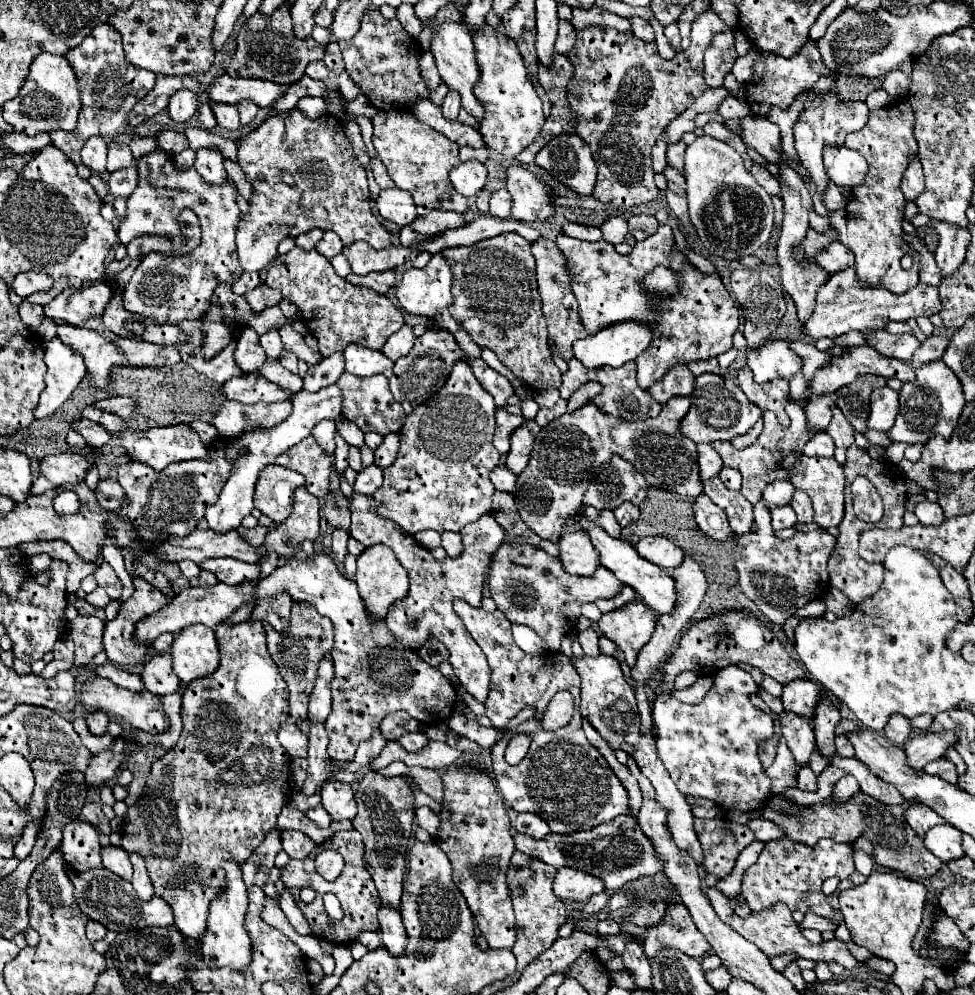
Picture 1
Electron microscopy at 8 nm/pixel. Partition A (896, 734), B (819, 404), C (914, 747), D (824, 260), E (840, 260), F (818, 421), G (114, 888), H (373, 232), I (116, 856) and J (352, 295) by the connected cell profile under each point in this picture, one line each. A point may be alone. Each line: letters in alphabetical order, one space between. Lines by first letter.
A
B F
C
D E
G
H
I
J

